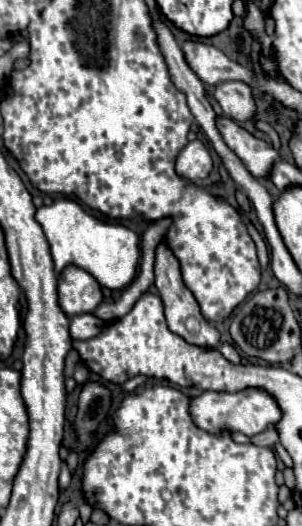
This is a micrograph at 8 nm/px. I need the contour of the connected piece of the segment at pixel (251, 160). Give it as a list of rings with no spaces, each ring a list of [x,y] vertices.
[[[216,116],[216,128],[220,130],[226,146],[244,162],[244,166],[254,178],[266,178],[270,166],[280,160],[280,154],[268,142],[254,138],[232,118]]]

